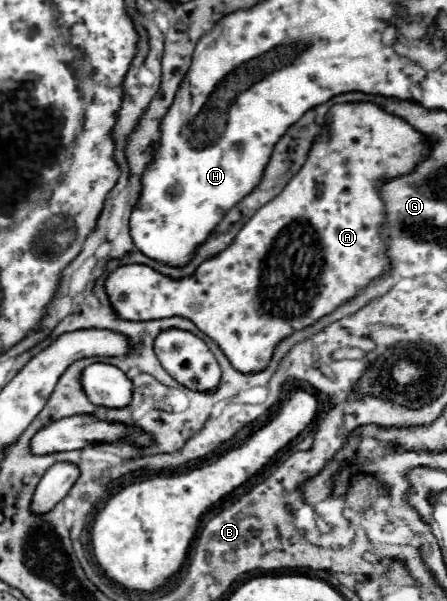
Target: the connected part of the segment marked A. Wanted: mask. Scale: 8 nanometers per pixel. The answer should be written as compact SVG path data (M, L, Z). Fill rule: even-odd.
M374 102L334 104L330 114L332 134L324 132L312 142L306 164L286 184L282 194L262 206L238 232L236 240L216 258L200 264L192 278L172 280L140 264L120 266L114 270L106 280L106 292L116 314L126 320L156 320L168 316L190 318L220 346L236 370L252 374L268 368L272 354L282 340L316 324L338 306L356 298L364 286L388 274L392 260L386 258L388 242L380 234L386 222L380 186L388 182L388 178L410 174L412 166L428 154L424 134Z

